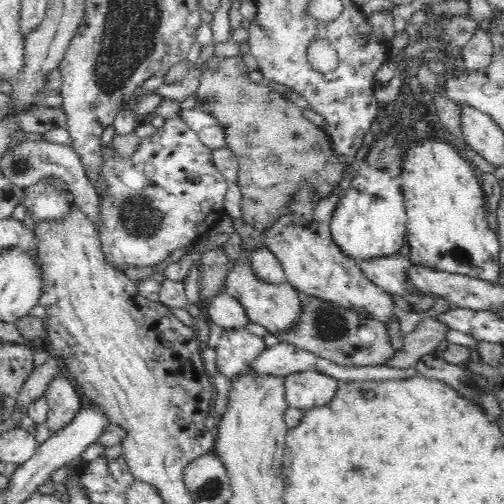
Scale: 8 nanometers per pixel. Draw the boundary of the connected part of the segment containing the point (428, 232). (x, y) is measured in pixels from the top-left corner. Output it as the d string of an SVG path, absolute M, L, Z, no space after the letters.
M424 140L404 162L408 262L502 286L501 244L485 217L486 197L475 167L447 141Z

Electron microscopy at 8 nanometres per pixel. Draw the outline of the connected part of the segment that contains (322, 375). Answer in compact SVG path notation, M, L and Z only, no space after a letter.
M310 367L292 371L281 380L288 407L308 410L311 406L327 403L336 392L339 380L334 375Z

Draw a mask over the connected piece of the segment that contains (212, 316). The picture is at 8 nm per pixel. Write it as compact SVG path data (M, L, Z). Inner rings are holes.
M225 292L220 293L208 303L207 312L209 319L223 331L245 328L249 322L244 307Z

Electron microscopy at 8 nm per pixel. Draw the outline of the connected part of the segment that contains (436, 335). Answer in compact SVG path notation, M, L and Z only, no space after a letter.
M432 318L422 319L414 330L403 338L400 348L397 348L381 366L394 370L416 368L416 364L427 354L435 352L439 345L445 344L445 330L443 324Z

